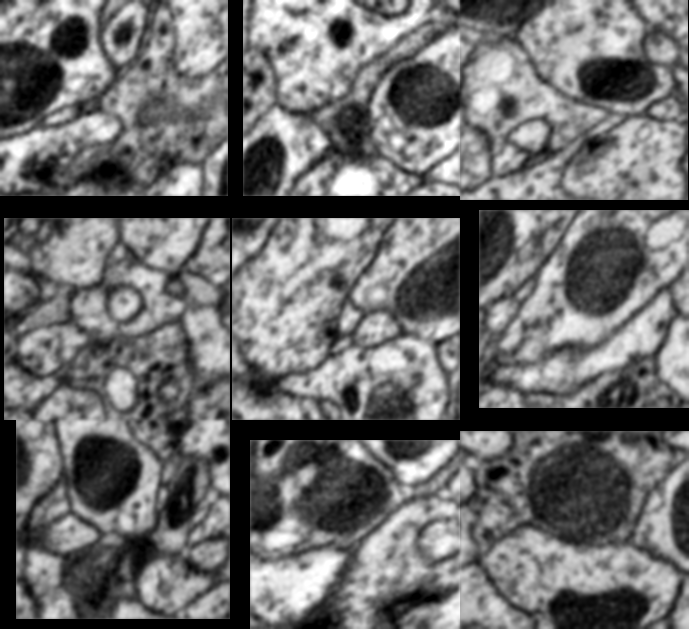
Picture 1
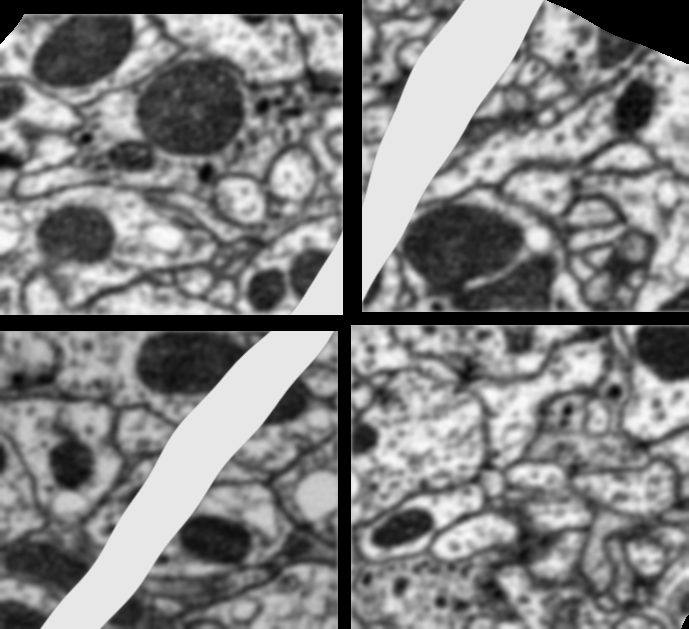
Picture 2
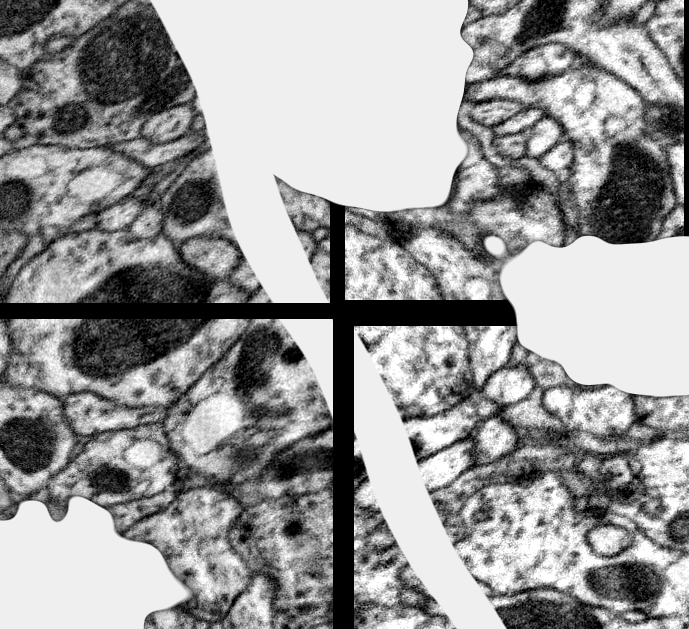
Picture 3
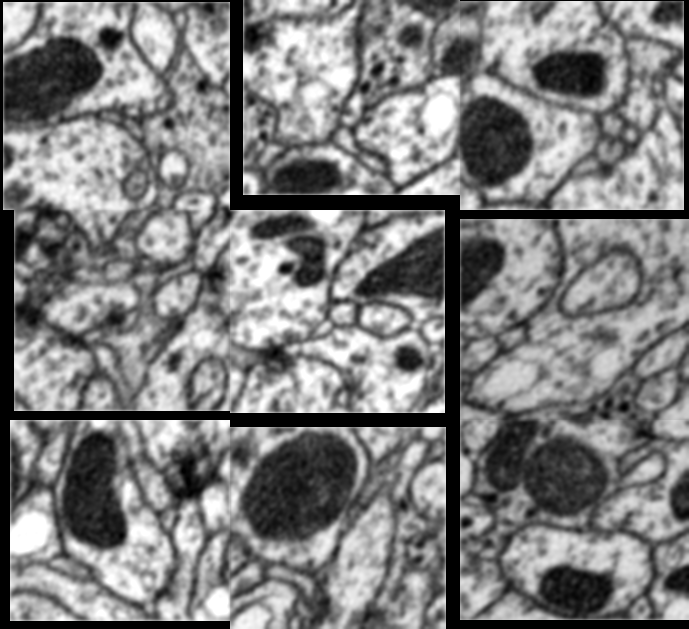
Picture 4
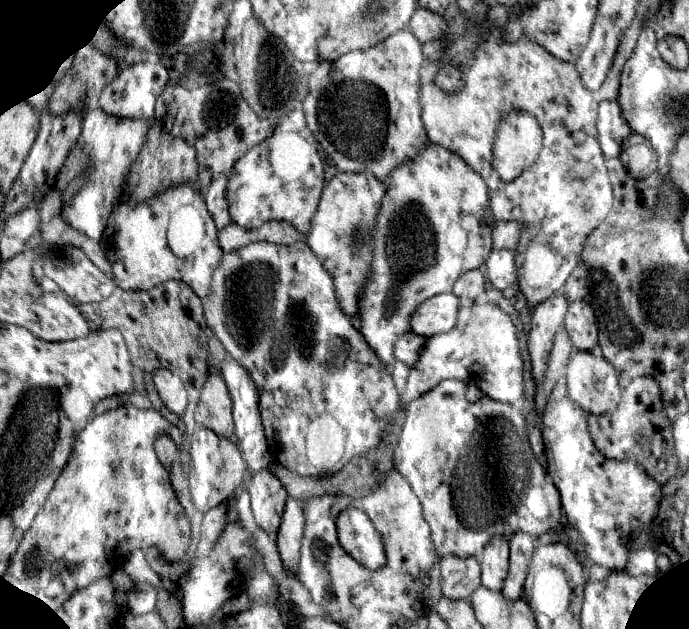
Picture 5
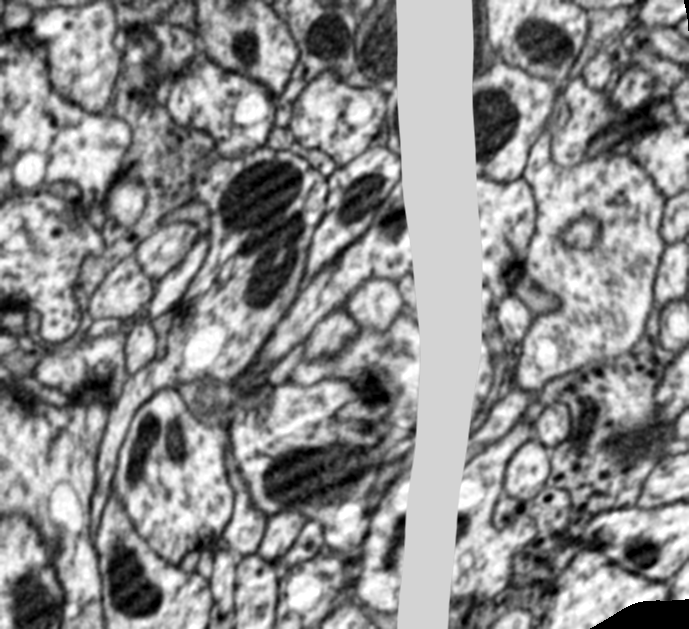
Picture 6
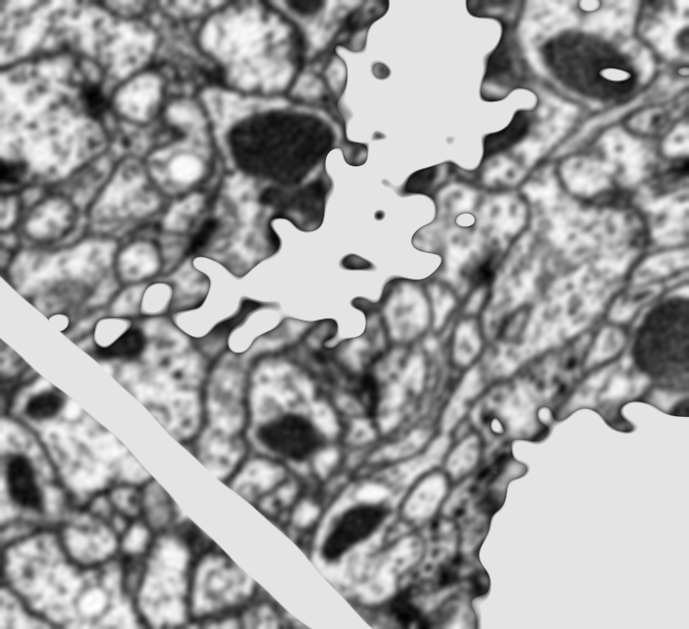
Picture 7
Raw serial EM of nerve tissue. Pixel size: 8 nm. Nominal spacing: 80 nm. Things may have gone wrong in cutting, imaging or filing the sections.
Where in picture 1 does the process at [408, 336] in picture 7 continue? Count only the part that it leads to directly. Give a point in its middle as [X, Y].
[374, 329]

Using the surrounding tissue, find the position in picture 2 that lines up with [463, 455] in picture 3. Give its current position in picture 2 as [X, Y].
[478, 529]

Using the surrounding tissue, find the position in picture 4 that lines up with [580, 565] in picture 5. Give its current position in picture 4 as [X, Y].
[289, 628]

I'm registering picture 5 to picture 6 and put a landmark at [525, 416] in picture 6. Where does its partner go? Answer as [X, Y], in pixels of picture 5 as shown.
[558, 341]

